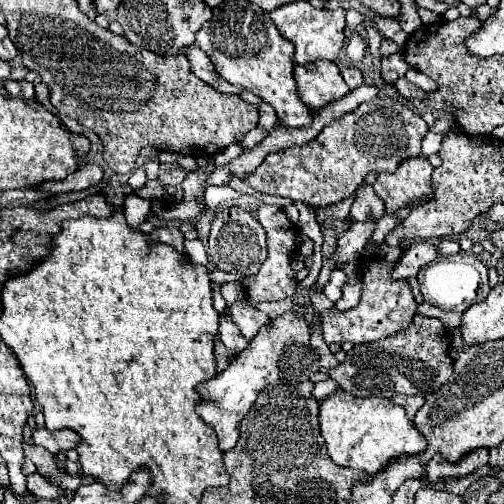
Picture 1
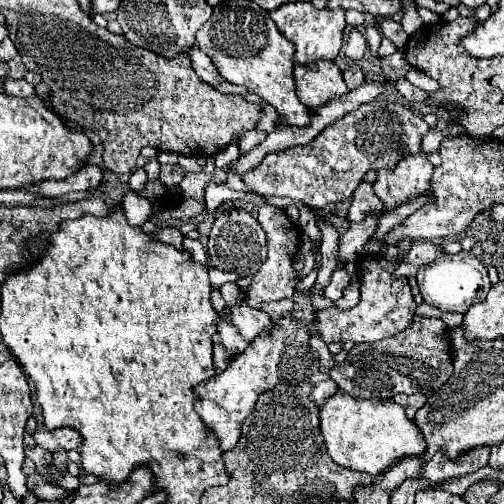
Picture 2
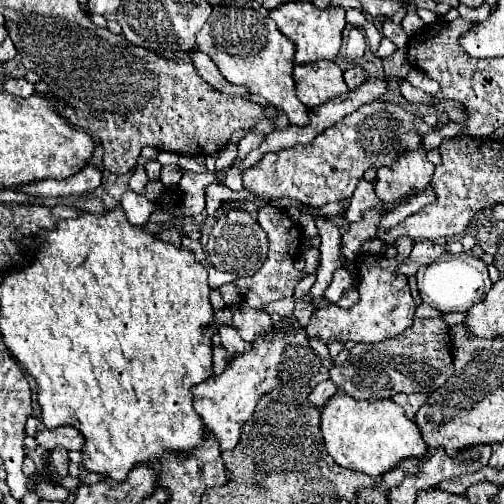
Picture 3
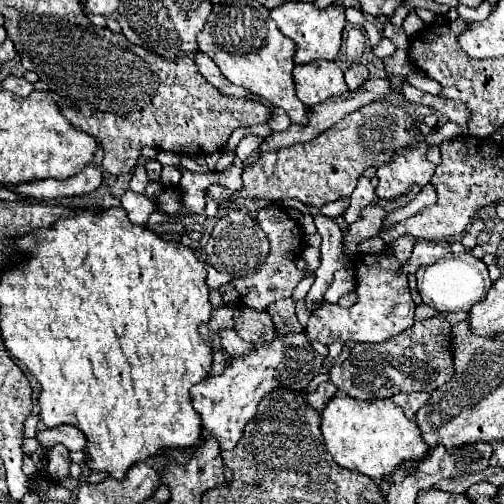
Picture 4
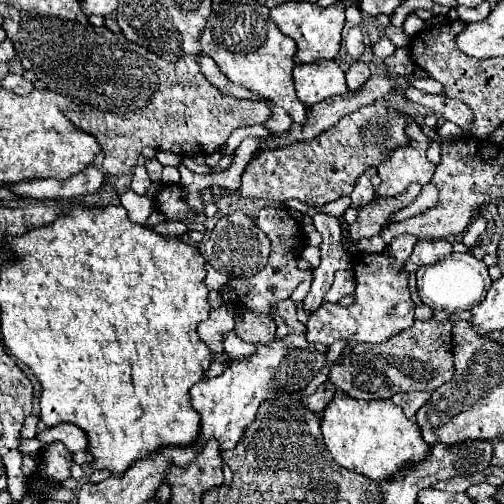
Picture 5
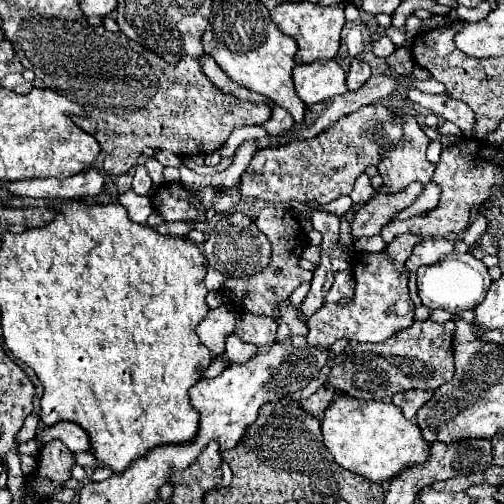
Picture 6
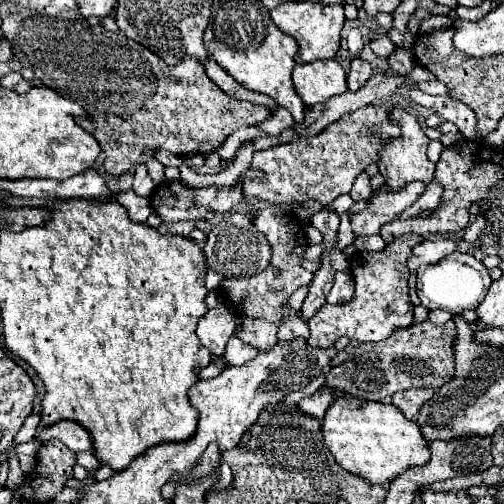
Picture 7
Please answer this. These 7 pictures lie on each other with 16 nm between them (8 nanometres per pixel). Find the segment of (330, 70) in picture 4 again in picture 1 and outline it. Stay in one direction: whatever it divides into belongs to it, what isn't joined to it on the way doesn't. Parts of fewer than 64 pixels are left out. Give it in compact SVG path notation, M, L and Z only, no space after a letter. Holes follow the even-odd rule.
M320 60L306 66L294 66L294 78L302 102L312 108L324 108L330 102L348 94L348 86L340 76L340 70L330 60Z

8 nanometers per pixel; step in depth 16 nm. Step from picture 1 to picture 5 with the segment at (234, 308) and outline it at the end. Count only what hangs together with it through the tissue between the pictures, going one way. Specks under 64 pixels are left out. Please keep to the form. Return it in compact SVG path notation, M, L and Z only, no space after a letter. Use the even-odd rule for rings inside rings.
M248 308L236 310L234 330L244 342L252 344L270 344L276 336L276 324L272 316L260 316L256 312L248 312Z

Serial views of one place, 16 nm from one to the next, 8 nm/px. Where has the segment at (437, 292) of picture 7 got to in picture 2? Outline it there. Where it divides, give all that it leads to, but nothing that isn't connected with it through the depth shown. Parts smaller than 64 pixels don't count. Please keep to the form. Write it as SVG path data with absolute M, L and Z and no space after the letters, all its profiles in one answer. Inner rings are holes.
M458 252L452 256L440 256L418 272L418 286L424 302L444 312L466 312L472 304L482 302L490 290L488 270L482 260L470 252Z

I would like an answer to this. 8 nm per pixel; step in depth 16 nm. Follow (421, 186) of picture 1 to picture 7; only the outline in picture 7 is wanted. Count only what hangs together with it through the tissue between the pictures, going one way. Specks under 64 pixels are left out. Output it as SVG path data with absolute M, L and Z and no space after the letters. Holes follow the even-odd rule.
M394 108L392 110L392 122L400 124L402 128L402 138L398 140L392 140L386 148L382 148L380 152L380 164L378 164L378 170L380 174L384 176L384 184L386 184L386 192L398 192L402 190L406 184L414 182L414 180L420 180L424 184L432 182L432 176L434 176L434 164L426 158L426 148L430 144L428 136L422 132L418 120L404 112L402 108Z

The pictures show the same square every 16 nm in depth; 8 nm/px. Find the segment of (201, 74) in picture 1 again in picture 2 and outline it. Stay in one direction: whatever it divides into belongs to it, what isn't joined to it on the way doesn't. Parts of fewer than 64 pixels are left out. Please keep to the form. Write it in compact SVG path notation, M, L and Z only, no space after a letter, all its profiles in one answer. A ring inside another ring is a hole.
M192 46L186 50L190 62L192 62L192 70L196 72L196 76L200 76L206 84L210 84L212 88L216 88L218 92L224 92L224 94L242 94L244 88L240 86L232 86L228 84L218 72L216 72L216 66L212 64L212 60L208 60L208 56L198 48L198 46Z

